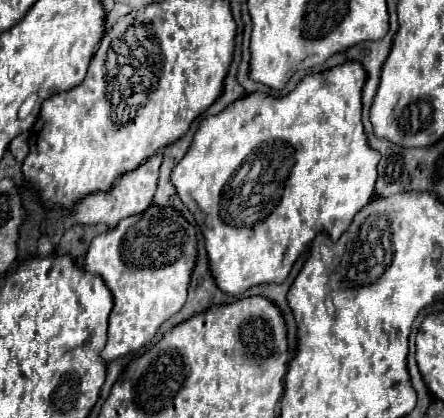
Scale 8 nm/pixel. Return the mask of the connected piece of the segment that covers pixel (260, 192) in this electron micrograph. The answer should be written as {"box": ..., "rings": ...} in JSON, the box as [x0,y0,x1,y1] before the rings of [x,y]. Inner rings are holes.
{"box":[172,60,380,296],"rings":[[[350,60],[350,62],[344,62],[344,64],[334,66],[330,70],[316,72],[316,74],[308,74],[284,98],[266,98],[266,94],[262,94],[262,92],[246,94],[244,98],[232,102],[220,114],[208,116],[206,120],[200,122],[198,132],[194,134],[194,140],[192,140],[190,150],[186,152],[186,156],[172,170],[172,184],[176,186],[178,196],[182,198],[182,202],[188,208],[190,208],[188,194],[192,196],[192,200],[198,206],[196,222],[198,222],[202,234],[204,234],[206,252],[208,252],[208,258],[210,258],[210,268],[212,268],[212,274],[216,278],[216,284],[218,284],[218,288],[222,292],[232,294],[232,296],[238,296],[238,294],[246,292],[248,288],[252,288],[256,284],[284,282],[286,276],[290,274],[292,264],[302,254],[302,250],[312,244],[312,240],[316,238],[316,234],[328,232],[330,238],[336,242],[340,238],[340,234],[350,226],[354,214],[372,200],[372,196],[374,196],[374,184],[376,184],[376,166],[378,166],[380,154],[368,146],[368,140],[366,140],[366,134],[364,134],[364,128],[362,128],[362,122],[360,122],[360,112],[362,112],[360,94],[362,94],[364,82],[366,82],[366,70],[362,68],[360,62]]]}

